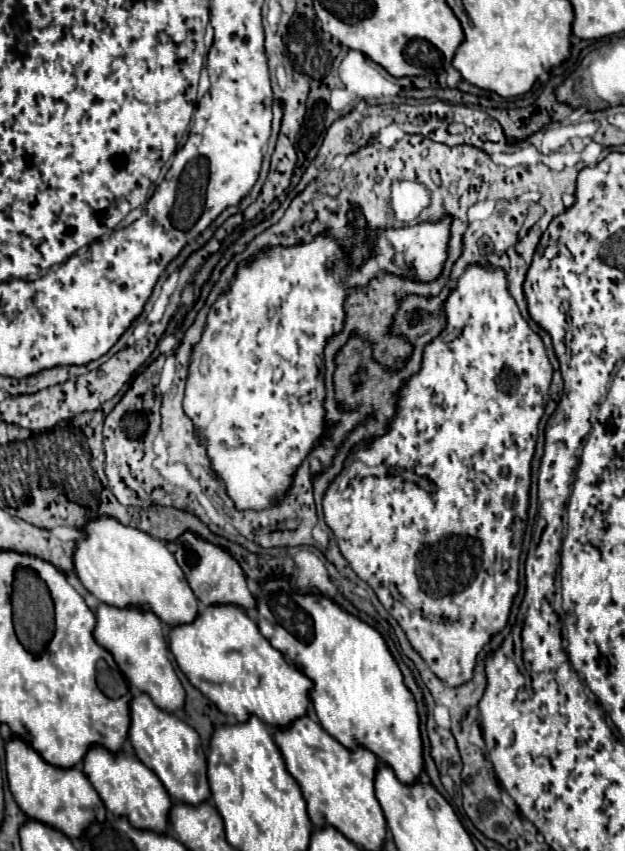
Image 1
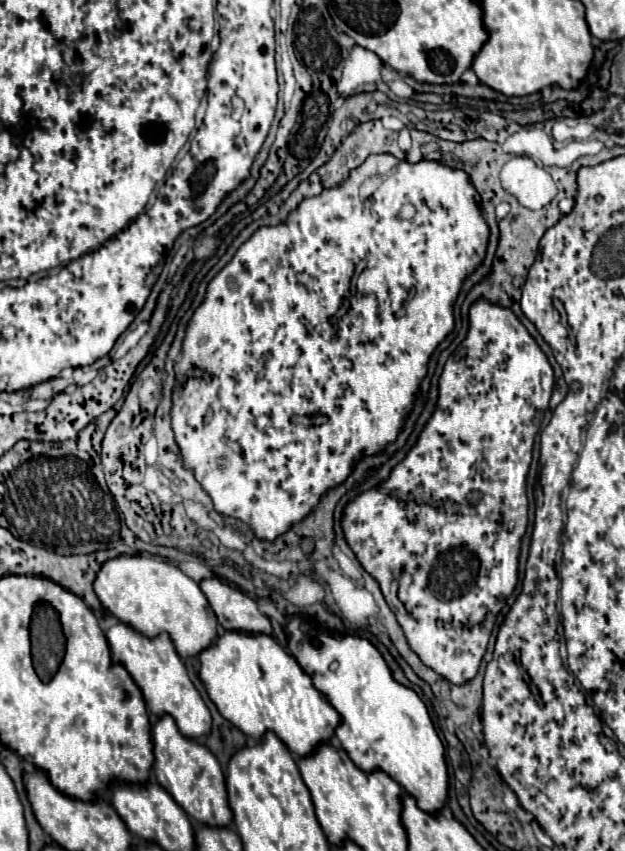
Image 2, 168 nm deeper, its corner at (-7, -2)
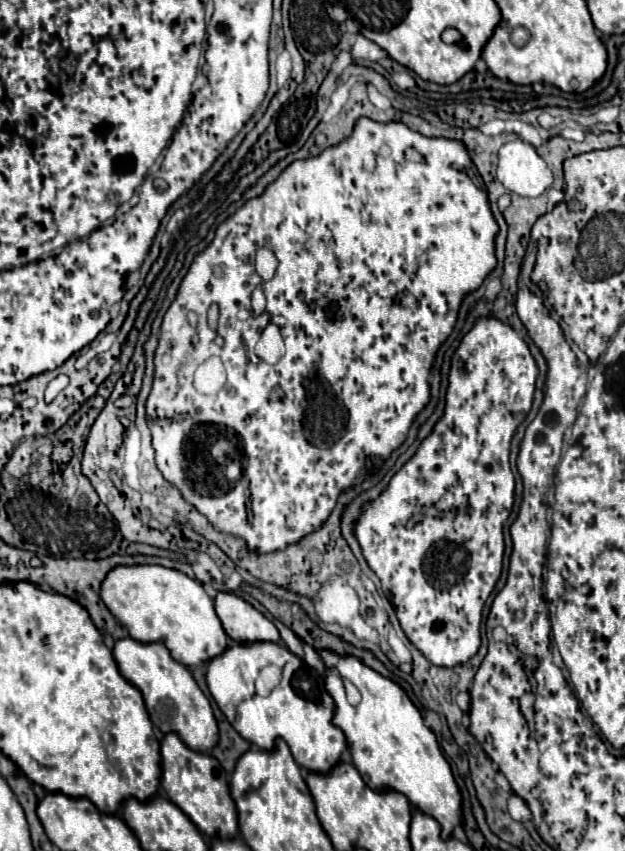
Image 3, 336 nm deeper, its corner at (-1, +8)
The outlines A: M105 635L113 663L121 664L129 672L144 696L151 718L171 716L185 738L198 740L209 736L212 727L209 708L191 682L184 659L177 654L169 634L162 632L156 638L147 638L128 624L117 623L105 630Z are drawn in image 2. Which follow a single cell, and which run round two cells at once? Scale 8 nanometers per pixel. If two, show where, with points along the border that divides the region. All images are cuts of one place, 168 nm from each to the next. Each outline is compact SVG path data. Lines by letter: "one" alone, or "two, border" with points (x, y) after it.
A: one

